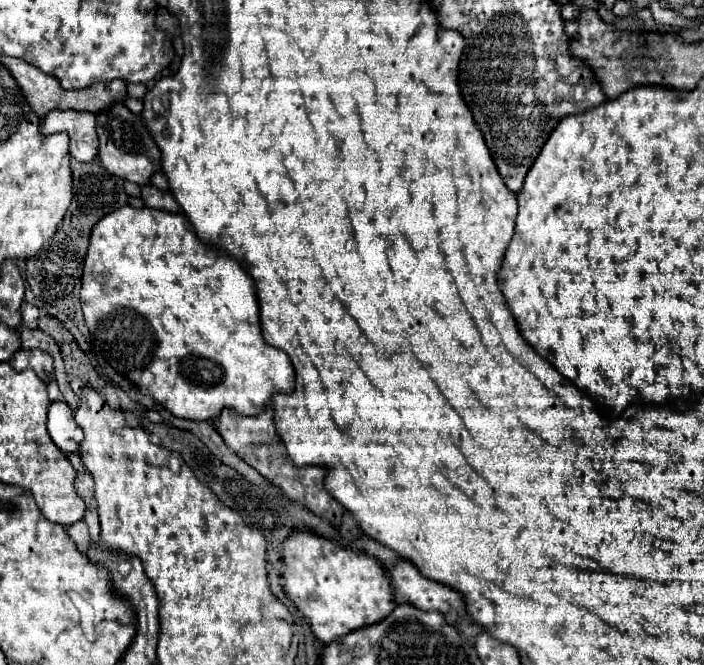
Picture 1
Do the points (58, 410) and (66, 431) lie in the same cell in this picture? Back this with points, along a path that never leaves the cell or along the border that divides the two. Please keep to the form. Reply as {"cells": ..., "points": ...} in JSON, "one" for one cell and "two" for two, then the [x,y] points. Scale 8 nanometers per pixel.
{"cells":"one","points":[[61,421]]}

